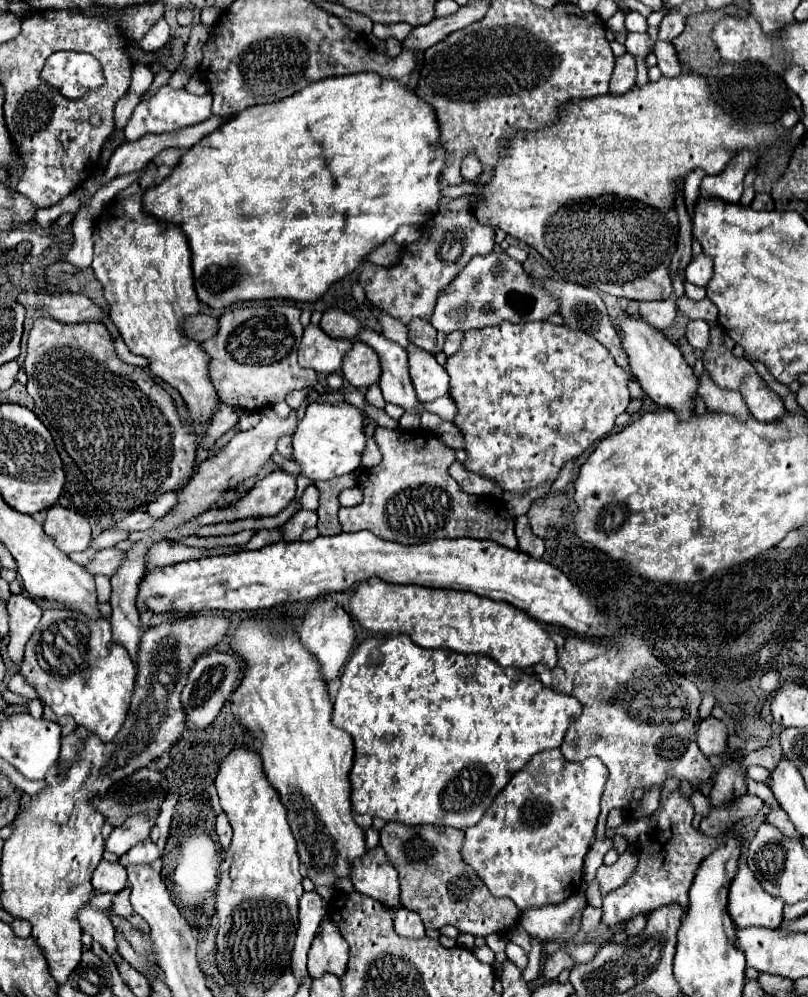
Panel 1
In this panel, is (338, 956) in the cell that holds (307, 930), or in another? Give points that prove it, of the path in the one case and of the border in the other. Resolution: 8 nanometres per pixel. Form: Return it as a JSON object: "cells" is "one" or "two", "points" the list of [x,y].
{"cells":"two","points":[[311,978],[307,968],[307,954],[322,919],[327,916]]}

